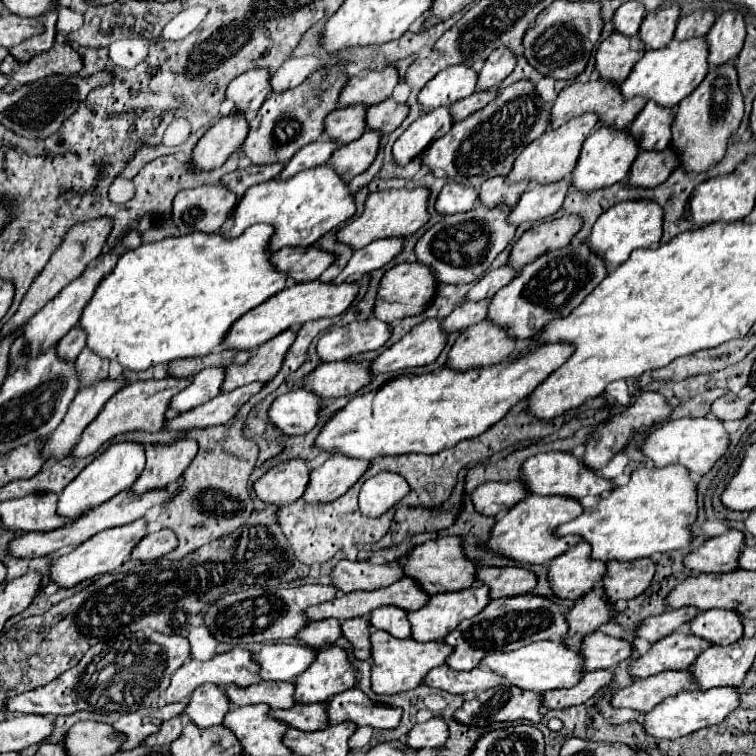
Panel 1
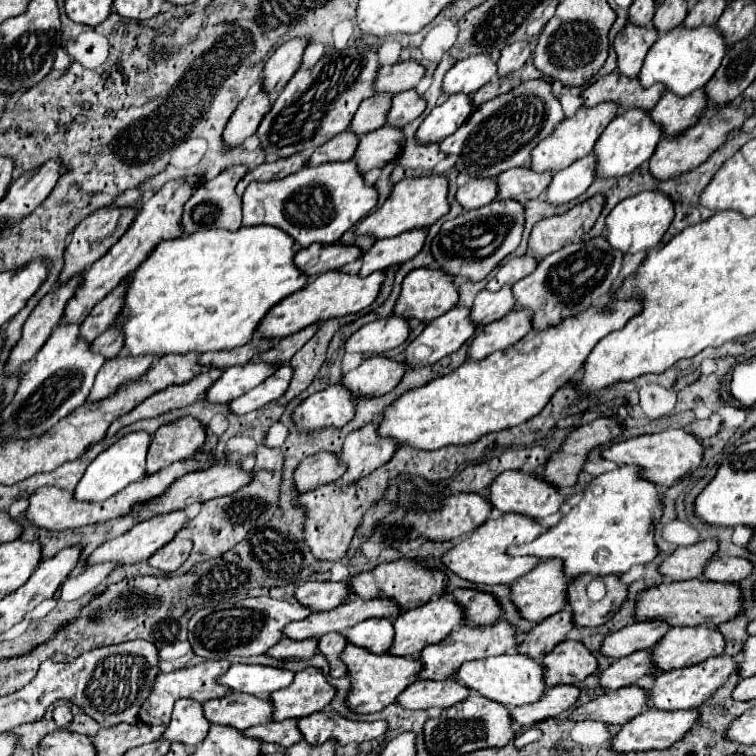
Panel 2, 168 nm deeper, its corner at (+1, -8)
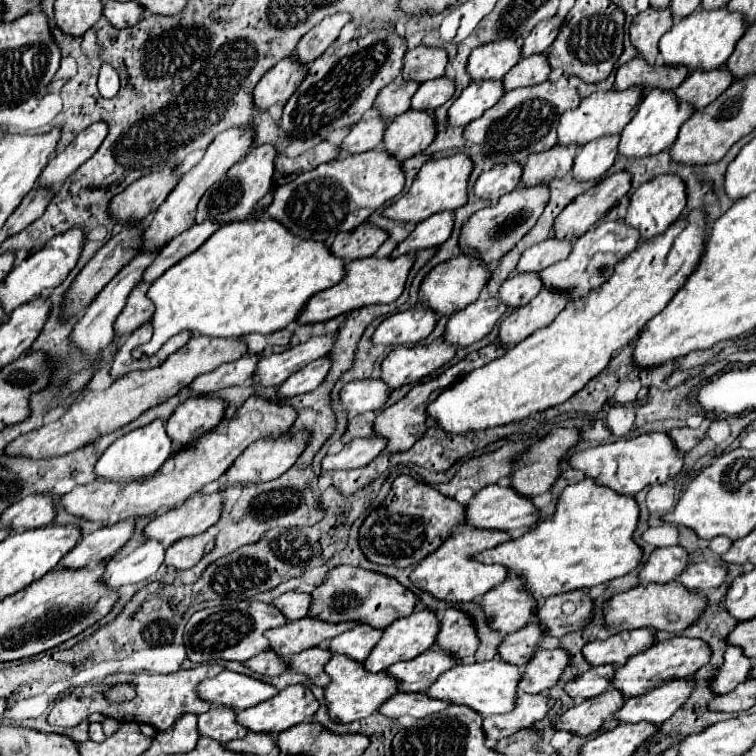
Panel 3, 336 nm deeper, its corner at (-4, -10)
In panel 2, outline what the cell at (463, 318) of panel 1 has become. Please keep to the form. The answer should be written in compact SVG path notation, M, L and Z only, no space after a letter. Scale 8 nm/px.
M504 286L496 292L488 292L486 288L478 292L476 302L470 310L470 318L484 326L490 324L494 320L500 320L502 316L506 316L508 312L514 310L514 294L512 294L512 286Z

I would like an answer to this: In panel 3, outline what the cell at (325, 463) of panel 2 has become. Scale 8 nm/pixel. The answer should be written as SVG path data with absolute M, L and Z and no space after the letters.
M357 438L343 446L337 454L327 454L321 462L323 472L333 470L355 470L361 466L367 466L373 458L379 456L379 452L385 448L385 442L381 438Z

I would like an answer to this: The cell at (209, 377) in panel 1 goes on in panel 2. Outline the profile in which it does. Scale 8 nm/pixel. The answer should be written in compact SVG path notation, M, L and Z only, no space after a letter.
M250 360L244 366L226 368L224 374L210 386L204 398L218 404L230 402L246 394L248 390L256 388L264 380L268 380L278 368L280 368L278 364L266 364L266 362L254 362L254 360Z

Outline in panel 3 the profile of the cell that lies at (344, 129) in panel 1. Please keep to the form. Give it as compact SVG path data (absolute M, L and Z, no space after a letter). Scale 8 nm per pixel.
M391 82L385 86L373 102L373 110L385 120L393 120L399 114L407 112L411 106L411 96L419 88L417 82Z

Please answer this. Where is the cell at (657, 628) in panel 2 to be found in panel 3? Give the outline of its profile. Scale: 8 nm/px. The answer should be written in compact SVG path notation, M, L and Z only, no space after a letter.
M639 628L631 632L619 632L605 640L595 640L585 644L583 656L593 664L615 664L621 666L631 656L651 648L655 644L655 630L653 628Z

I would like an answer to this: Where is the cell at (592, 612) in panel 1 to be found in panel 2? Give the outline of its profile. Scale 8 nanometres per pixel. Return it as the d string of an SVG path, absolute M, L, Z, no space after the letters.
M564 608L556 612L554 616L542 620L536 624L528 634L526 640L522 640L522 648L518 648L518 654L528 654L534 660L542 660L544 654L548 654L556 644L566 640L566 634L574 630L570 610Z

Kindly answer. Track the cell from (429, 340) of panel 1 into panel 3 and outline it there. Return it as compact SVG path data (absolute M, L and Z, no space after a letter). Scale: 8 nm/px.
M479 298L449 318L443 340L457 348L471 346L487 336L505 312L507 308L499 302L499 298Z

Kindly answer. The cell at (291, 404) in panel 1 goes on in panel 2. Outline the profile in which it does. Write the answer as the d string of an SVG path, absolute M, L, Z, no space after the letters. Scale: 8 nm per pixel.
M344 384L328 386L306 398L294 412L300 432L314 432L328 426L344 426L354 418L356 396Z

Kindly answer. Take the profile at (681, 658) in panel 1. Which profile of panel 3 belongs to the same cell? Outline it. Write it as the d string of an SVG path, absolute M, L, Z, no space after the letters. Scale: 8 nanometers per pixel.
M613 664L595 666L589 672L585 672L583 676L579 676L575 682L567 684L565 690L575 700L579 700L579 698L581 700L595 698L597 694L603 694L605 690L609 690L609 686L613 684L615 670L617 670L617 666L613 666Z

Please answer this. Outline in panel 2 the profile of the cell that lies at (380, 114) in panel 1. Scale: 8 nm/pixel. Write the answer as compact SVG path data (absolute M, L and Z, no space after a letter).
M416 90L398 92L392 100L392 108L388 112L388 124L390 126L408 126L412 120L416 120L426 108L426 100Z

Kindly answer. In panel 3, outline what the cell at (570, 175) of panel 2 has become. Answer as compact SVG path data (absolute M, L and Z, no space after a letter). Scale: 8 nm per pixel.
M619 134L611 138L601 138L599 142L589 142L575 156L571 176L577 182L591 182L603 178L603 174L613 166L617 156Z

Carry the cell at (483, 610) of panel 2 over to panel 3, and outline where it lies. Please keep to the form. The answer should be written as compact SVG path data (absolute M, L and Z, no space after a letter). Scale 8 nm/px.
M449 606L441 620L441 630L435 646L441 650L453 650L453 654L459 654L459 658L473 656L479 648L475 620L465 610Z

